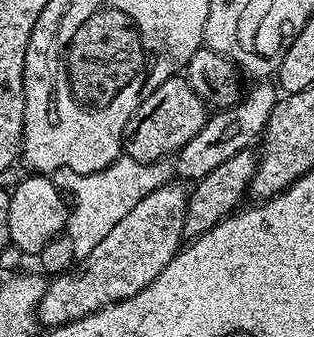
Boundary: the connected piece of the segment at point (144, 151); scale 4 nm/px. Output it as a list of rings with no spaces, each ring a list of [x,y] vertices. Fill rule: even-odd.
[[[185,76],[170,77],[164,83],[160,83],[160,87],[156,87],[156,91],[152,91],[152,95],[148,95],[148,99],[140,103],[140,107],[136,107],[132,119],[128,119],[122,136],[125,156],[140,163],[148,163],[177,154],[178,150],[186,146],[188,139],[192,139],[192,135],[196,135],[196,131],[204,127],[207,116],[206,102],[199,99],[196,91],[192,91]]]

